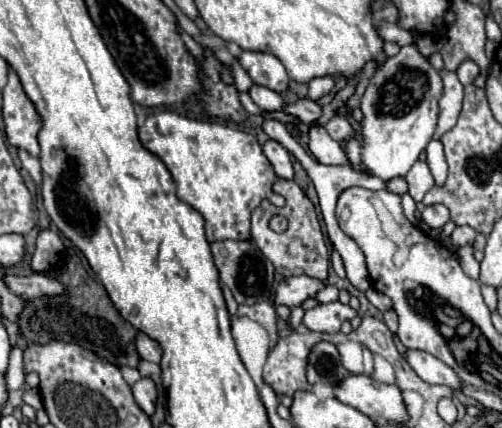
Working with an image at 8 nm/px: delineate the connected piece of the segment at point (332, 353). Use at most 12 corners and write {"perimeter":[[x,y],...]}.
{"perimeter":[[331,342],[307,356],[309,384],[339,386],[353,376]]}

